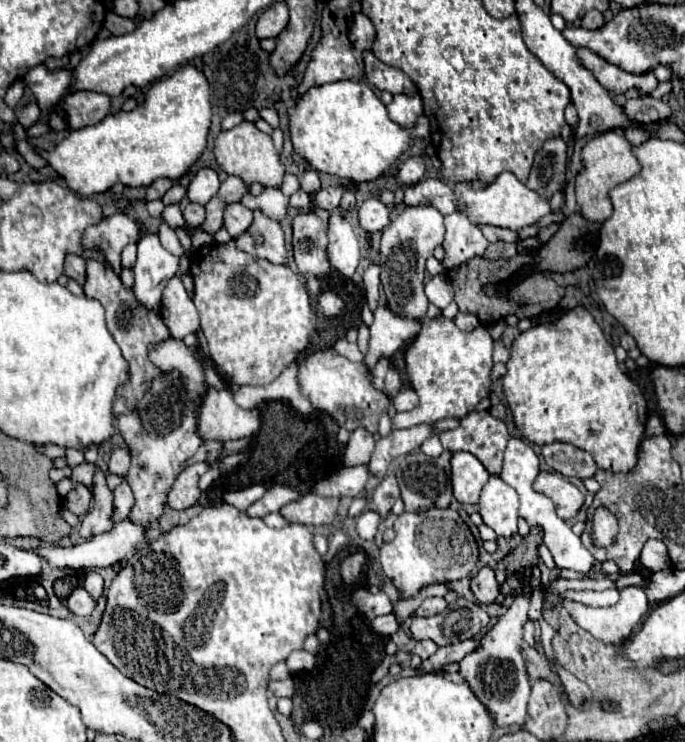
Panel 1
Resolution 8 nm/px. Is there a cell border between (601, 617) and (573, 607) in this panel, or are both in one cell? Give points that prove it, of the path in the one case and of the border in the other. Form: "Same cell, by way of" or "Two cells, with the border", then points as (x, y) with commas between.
Same cell, by way of (587, 615)

